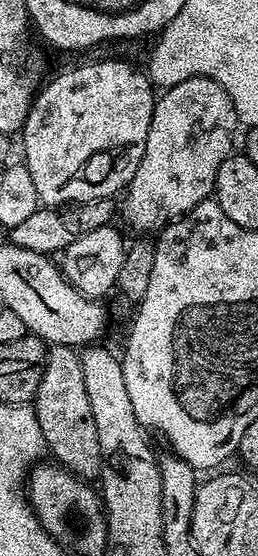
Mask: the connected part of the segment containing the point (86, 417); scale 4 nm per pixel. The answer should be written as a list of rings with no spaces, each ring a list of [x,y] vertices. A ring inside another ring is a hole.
[[[54,345],[46,352],[43,375],[31,404],[37,412],[46,450],[50,454],[53,452],[52,460],[81,480],[96,482],[101,476],[99,431],[95,431],[91,402],[87,399],[87,387],[83,384],[81,354],[74,346]]]

